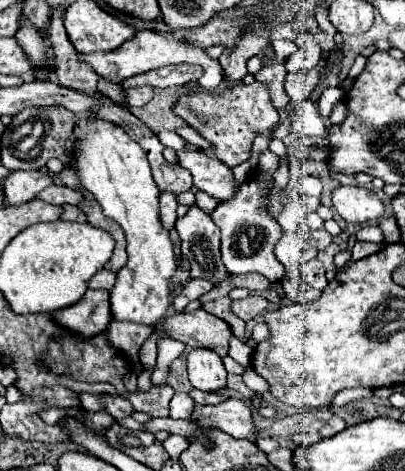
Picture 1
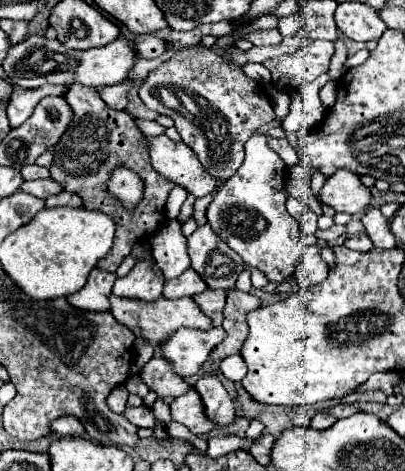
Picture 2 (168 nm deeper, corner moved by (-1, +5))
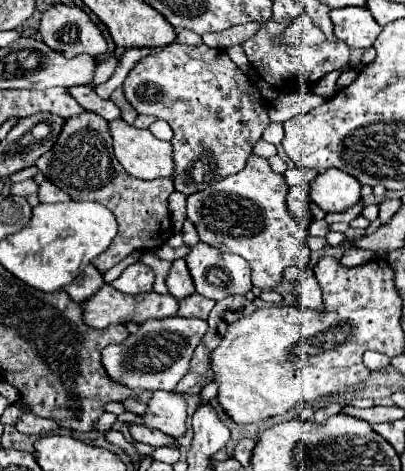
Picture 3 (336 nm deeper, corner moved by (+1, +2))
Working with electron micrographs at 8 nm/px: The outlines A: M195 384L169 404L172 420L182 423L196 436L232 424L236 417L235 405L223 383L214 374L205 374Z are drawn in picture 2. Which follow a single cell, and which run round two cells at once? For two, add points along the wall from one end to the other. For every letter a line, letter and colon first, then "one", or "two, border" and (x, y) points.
A: two, border (193, 386), (201, 399), (203, 412), (217, 426)

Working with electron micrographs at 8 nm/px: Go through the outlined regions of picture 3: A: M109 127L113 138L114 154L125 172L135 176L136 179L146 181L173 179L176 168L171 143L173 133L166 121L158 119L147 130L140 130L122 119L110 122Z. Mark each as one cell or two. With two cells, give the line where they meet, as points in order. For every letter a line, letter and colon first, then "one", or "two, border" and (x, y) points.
A: two, border (149, 128), (149, 131), (155, 137), (170, 141)

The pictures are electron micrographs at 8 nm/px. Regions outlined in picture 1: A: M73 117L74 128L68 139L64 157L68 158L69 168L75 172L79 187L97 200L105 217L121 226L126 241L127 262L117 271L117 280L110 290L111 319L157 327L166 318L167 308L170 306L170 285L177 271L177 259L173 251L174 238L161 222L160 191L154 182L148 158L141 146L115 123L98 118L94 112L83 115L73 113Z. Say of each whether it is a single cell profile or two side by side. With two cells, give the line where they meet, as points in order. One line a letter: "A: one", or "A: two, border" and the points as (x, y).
A: one

